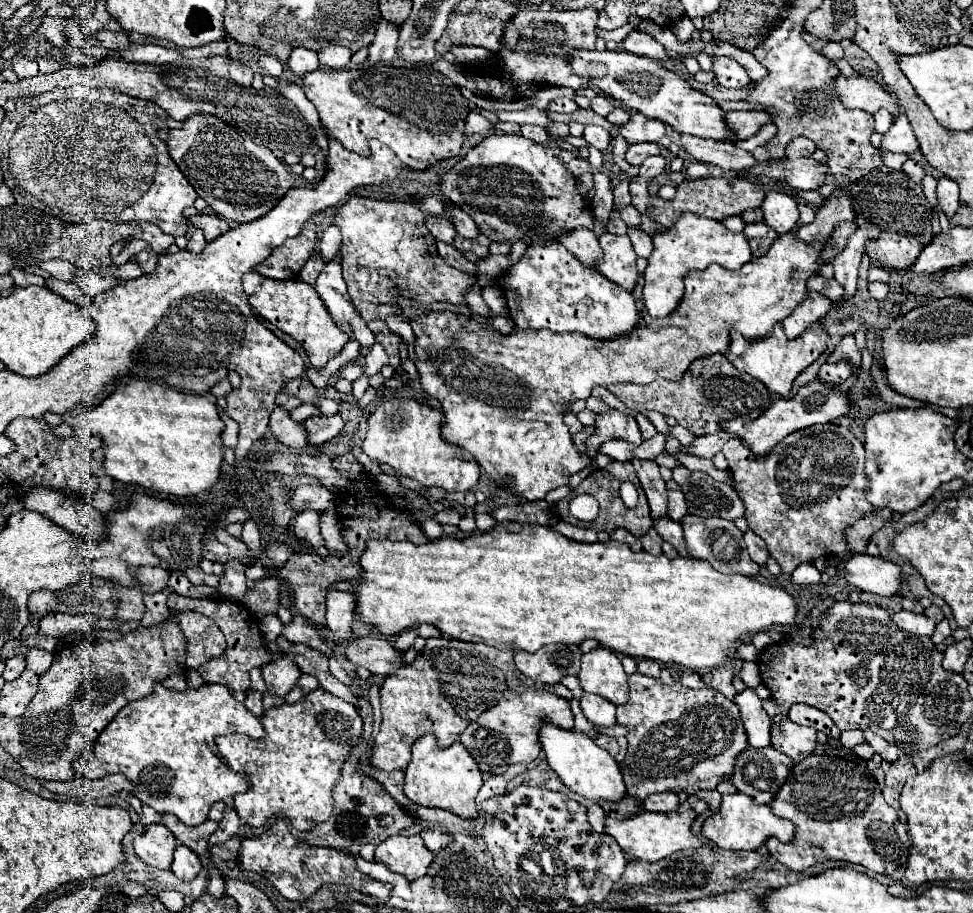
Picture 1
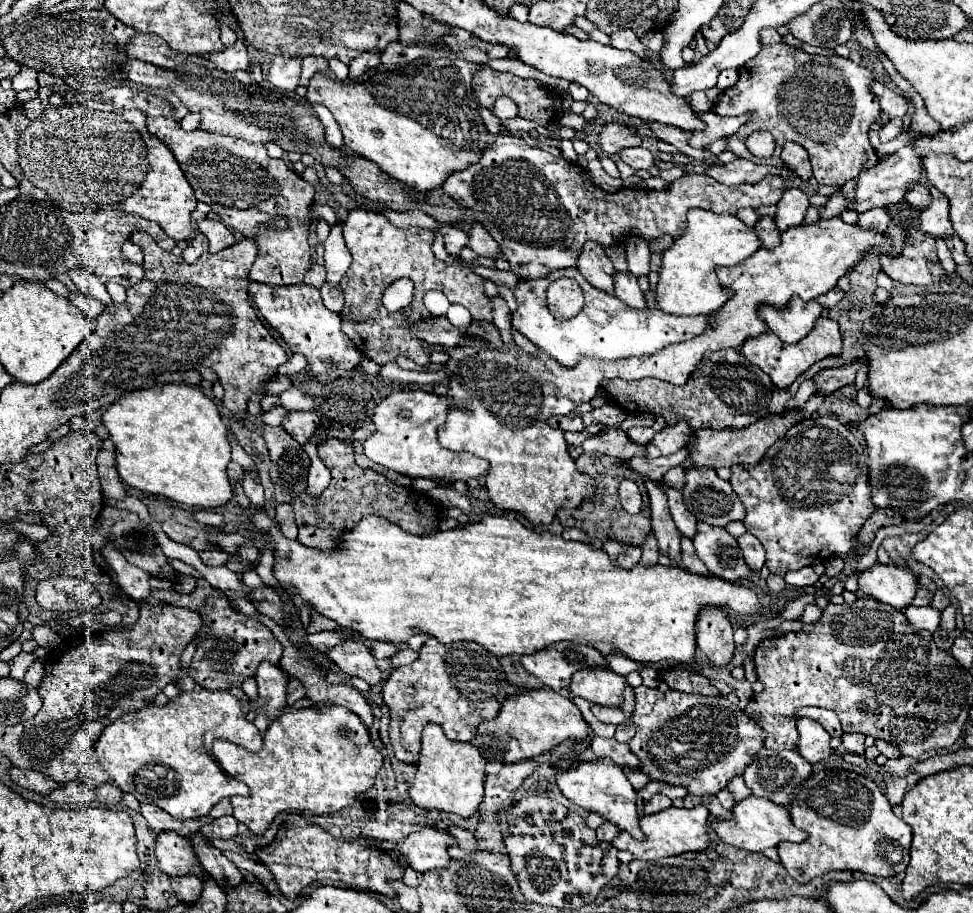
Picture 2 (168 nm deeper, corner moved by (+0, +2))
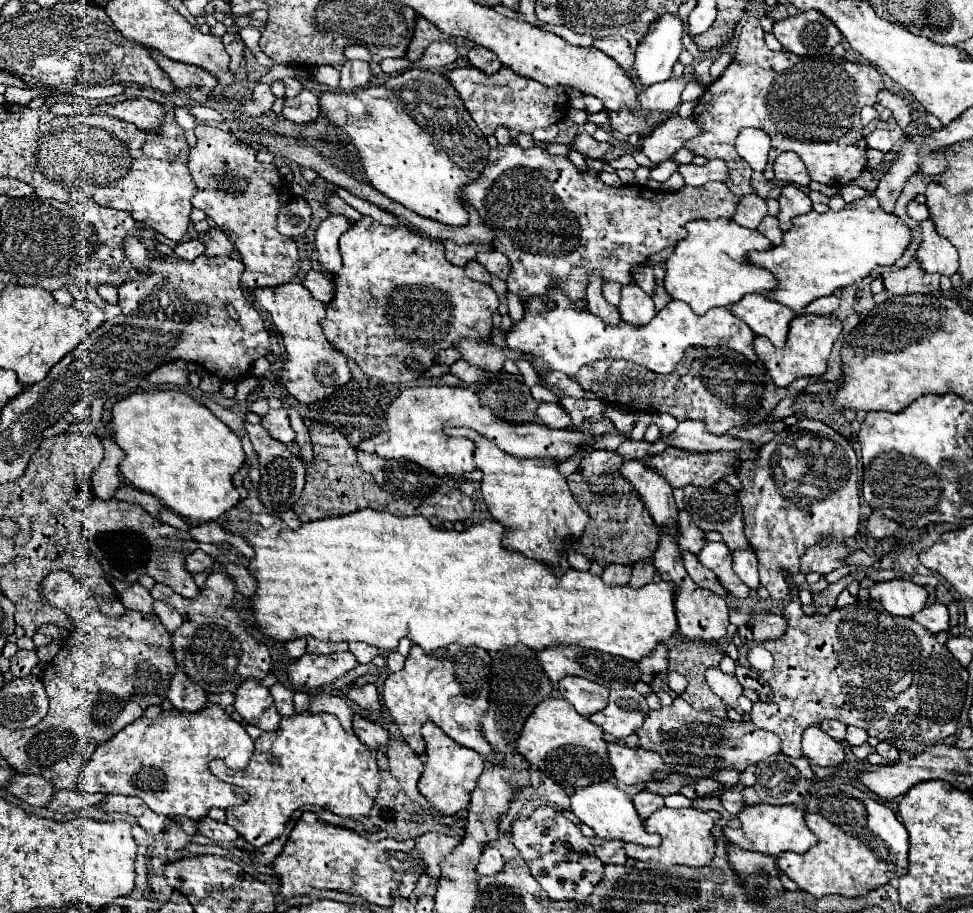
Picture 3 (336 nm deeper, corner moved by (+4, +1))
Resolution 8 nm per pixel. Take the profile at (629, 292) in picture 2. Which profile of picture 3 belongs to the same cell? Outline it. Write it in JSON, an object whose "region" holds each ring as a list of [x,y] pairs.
{"region":[[[632,283],[622,287],[622,299],[620,299],[618,309],[620,309],[622,319],[632,325],[646,325],[656,315],[652,297]]]}

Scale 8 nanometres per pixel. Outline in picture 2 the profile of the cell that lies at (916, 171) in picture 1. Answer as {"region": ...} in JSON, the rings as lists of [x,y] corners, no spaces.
{"region":[[[916,184],[916,188],[912,188],[904,198],[908,204],[912,204],[914,210],[924,210],[930,204],[930,192],[924,184]]]}

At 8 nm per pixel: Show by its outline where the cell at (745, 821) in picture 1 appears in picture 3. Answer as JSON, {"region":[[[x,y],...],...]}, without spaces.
{"region":[[[746,805],[740,813],[740,827],[730,829],[724,827],[724,837],[728,843],[748,849],[748,851],[758,851],[766,855],[780,855],[784,851],[794,851],[794,853],[806,853],[812,845],[816,845],[816,837],[810,833],[810,829],[804,825],[804,811],[796,807],[776,807],[776,805]]]}

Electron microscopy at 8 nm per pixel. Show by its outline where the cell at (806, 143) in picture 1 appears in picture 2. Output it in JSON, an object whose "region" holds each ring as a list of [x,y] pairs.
{"region":[[[792,142],[784,144],[782,146],[782,160],[784,160],[784,166],[788,170],[792,170],[800,180],[810,180],[812,178],[812,168],[810,168],[808,154],[798,144],[792,144]]]}

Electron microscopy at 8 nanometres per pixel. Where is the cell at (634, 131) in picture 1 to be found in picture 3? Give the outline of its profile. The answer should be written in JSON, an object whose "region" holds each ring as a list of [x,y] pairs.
{"region":[[[580,133],[580,135],[576,135],[576,139],[572,141],[570,149],[576,149],[576,151],[580,151],[584,157],[590,157],[590,159],[602,159],[602,157],[608,153],[610,143],[598,143],[592,135]]]}

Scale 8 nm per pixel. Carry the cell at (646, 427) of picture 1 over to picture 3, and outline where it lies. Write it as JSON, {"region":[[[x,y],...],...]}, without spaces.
{"region":[[[628,439],[616,449],[616,453],[624,459],[644,459],[650,453],[650,443],[644,439],[640,439],[640,441]]]}

